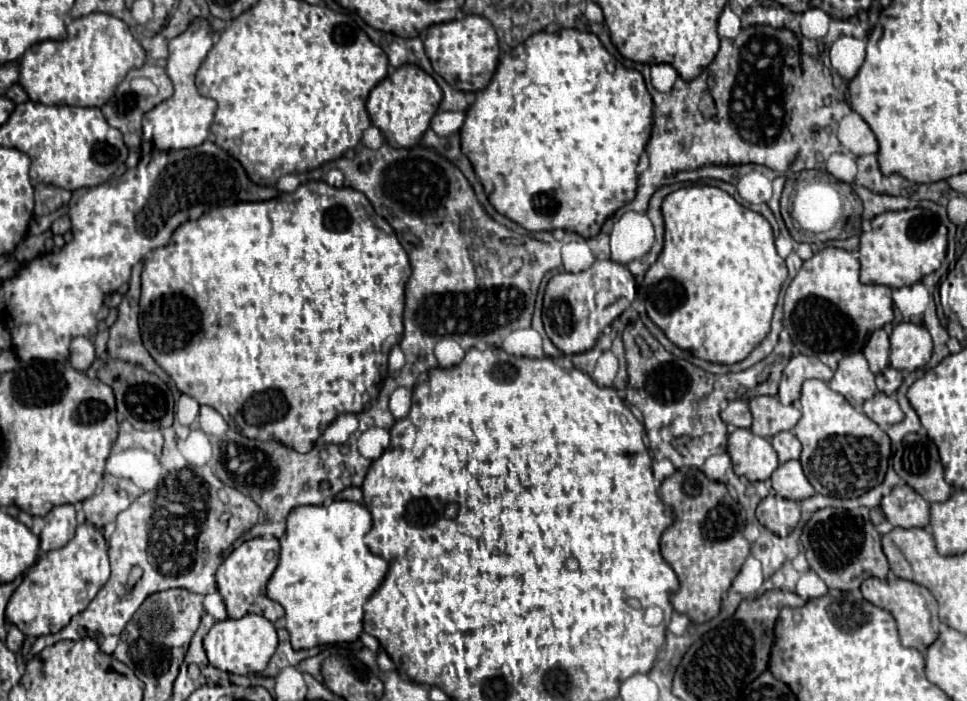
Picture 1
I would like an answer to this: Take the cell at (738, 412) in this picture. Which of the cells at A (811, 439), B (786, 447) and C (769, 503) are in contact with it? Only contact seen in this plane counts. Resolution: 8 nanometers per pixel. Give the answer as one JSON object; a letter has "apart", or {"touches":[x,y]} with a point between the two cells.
{"A":"apart","B":"apart","C":"apart"}

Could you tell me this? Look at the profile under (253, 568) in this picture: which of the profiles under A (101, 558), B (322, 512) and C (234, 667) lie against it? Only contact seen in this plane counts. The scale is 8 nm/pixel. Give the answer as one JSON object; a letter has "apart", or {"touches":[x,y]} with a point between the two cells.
{"A":"apart","B":{"touches":[270,578]},"C":{"touches":[252,613]}}

